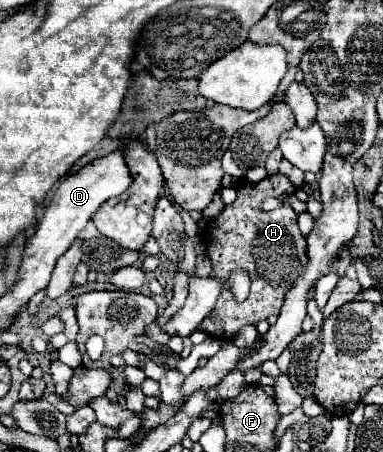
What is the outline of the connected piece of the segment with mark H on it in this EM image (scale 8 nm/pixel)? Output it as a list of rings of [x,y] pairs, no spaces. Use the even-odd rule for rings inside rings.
[[[272,174],[256,184],[242,184],[236,190],[238,198],[226,206],[208,226],[208,256],[212,260],[210,276],[226,282],[230,270],[242,268],[250,274],[252,288],[248,300],[242,304],[234,300],[230,290],[222,290],[208,320],[198,326],[198,330],[218,340],[232,340],[242,326],[258,324],[272,314],[280,314],[282,298],[286,296],[286,290],[290,290],[290,282],[298,278],[302,262],[306,262],[306,238],[298,230],[296,212],[292,206],[282,204],[272,212],[260,210],[262,200],[268,196],[282,198],[284,194],[294,194],[296,186],[290,182],[290,178],[284,174]]]

